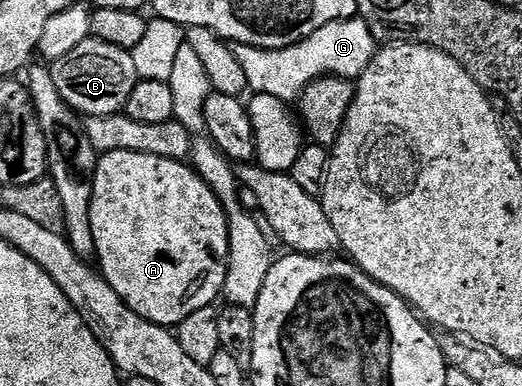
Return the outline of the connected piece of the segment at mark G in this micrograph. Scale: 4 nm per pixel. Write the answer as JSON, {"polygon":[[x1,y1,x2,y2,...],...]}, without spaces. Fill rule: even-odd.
{"polygon":[[354,18,325,26,295,47,267,51,246,44,233,44,231,49,247,73,248,87,254,93,269,94,287,104,296,101,314,80,330,75,346,80,360,79,377,53,377,42,364,20]]}

